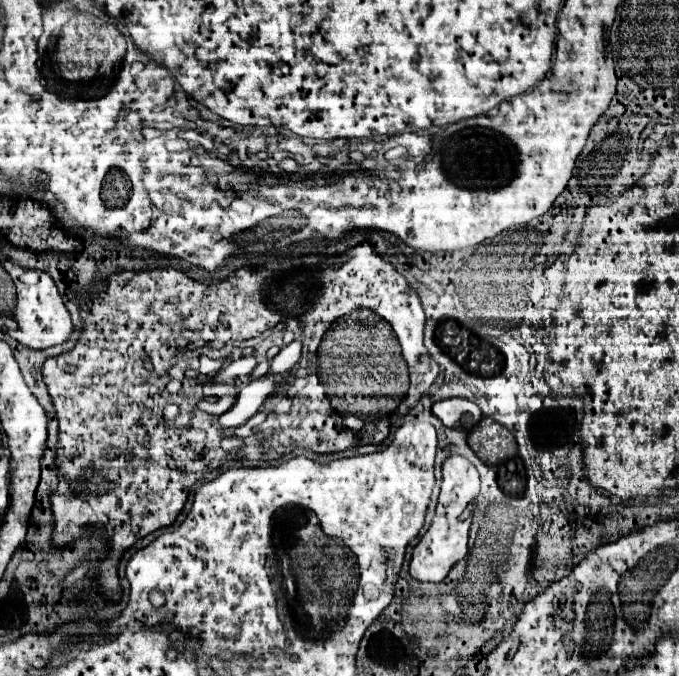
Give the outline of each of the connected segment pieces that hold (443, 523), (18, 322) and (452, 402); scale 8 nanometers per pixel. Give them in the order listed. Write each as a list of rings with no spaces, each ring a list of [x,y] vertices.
[[[448,456],[442,466],[442,476],[444,480],[432,526],[420,538],[410,560],[410,576],[420,582],[442,582],[450,568],[468,552],[468,530],[472,522],[472,510],[480,492],[478,470],[462,456]]]
[[[38,272],[38,274],[40,274],[40,280],[36,284],[36,296],[16,296],[14,312],[10,316],[2,316],[2,320],[4,320],[2,332],[6,332],[20,344],[34,348],[34,350],[62,344],[72,334],[72,328],[74,328],[70,314],[68,314],[66,306],[62,304],[62,298],[58,294],[54,280],[46,272]]]
[[[448,398],[448,400],[440,400],[432,406],[432,412],[434,416],[438,416],[442,420],[444,426],[450,426],[450,428],[462,428],[462,416],[464,414],[472,414],[474,418],[482,418],[482,412],[480,408],[466,400],[466,398]]]

